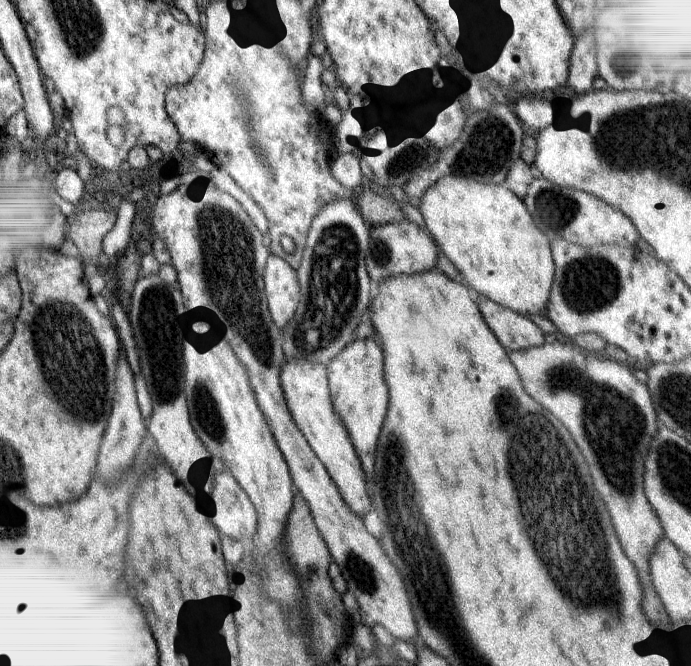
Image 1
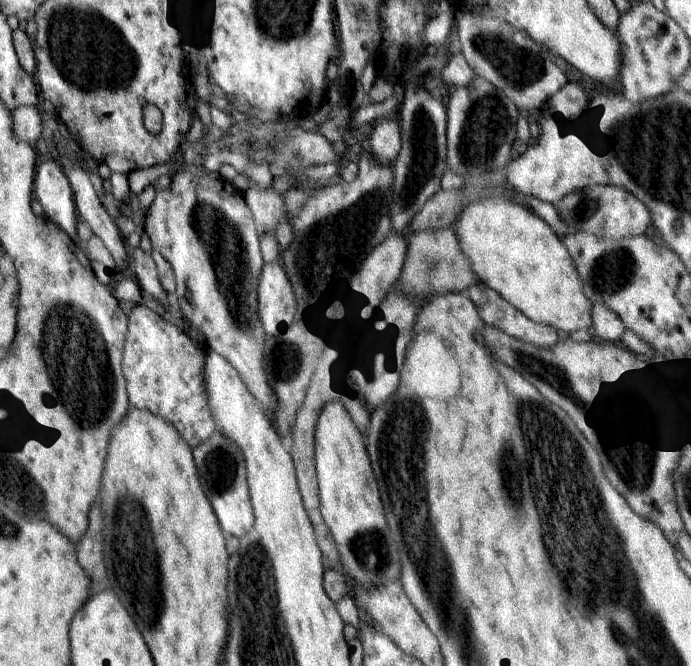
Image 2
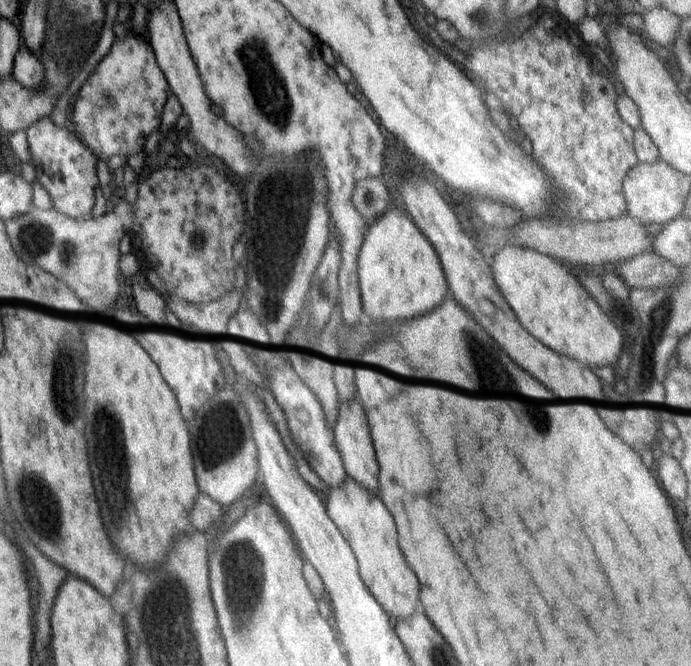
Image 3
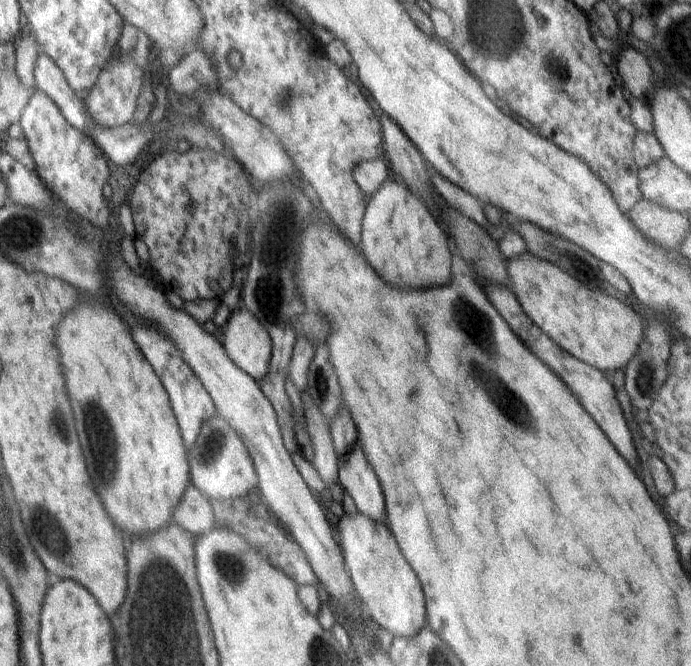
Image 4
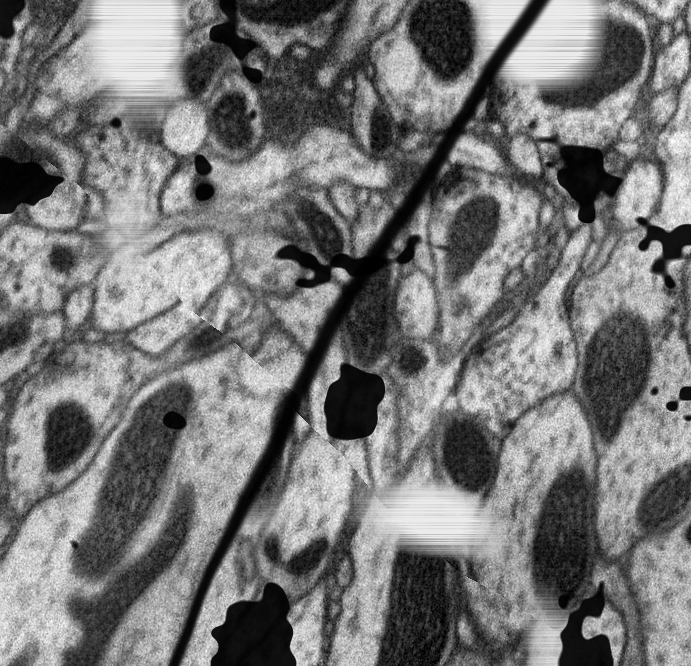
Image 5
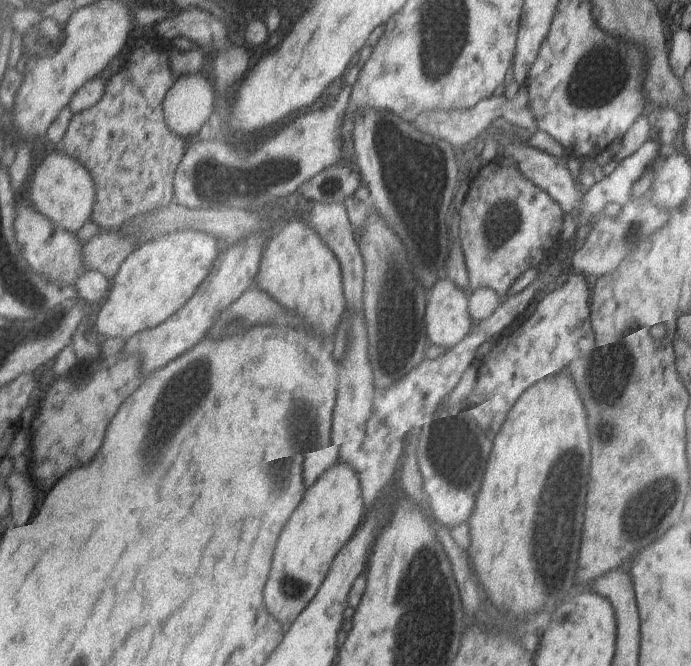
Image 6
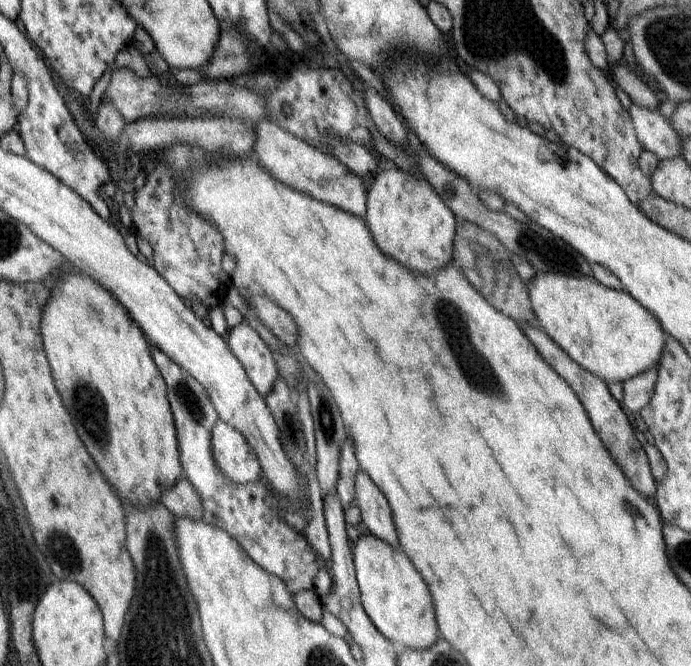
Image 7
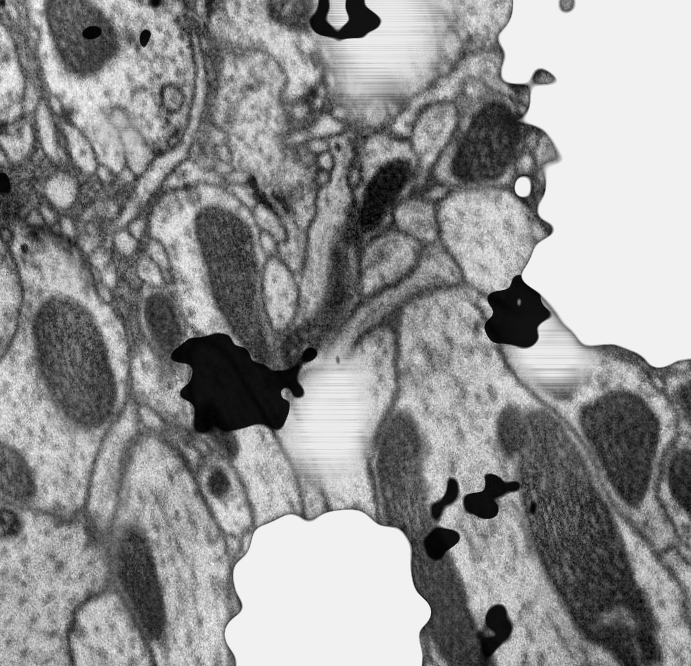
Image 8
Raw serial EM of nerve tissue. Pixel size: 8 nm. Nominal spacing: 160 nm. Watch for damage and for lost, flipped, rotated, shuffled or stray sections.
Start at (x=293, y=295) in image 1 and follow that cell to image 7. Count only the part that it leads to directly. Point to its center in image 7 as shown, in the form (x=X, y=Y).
(x=259, y=361)

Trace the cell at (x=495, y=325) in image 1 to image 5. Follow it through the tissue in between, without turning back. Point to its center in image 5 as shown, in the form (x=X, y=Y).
(x=232, y=303)

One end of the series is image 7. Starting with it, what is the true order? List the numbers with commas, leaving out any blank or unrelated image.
7, 4, 3, 6, 5, 2, 8, 1

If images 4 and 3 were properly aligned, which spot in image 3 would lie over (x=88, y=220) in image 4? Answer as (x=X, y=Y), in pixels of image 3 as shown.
(x=86, y=231)

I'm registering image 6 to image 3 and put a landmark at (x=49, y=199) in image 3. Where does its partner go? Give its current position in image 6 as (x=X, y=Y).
(x=652, y=184)

